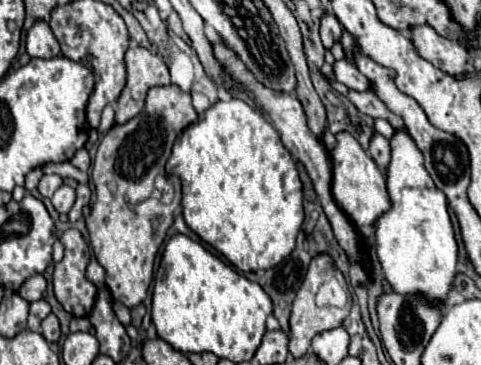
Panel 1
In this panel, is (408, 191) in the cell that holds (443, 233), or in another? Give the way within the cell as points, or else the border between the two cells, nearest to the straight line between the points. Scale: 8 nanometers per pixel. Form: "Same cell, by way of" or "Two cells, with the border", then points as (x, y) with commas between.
Same cell, by way of (435, 223), (424, 214)

